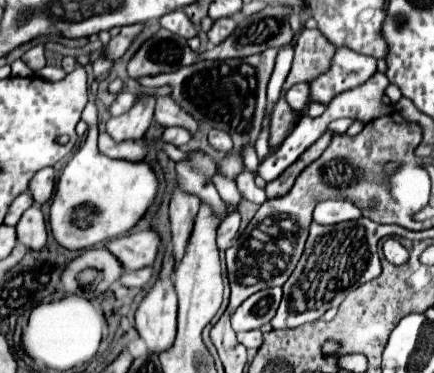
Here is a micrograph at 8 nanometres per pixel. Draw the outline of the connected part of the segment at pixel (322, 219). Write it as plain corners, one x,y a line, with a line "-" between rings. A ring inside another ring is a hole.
323,200
315,206
313,222
317,224
339,224
345,220
355,220
361,216
361,210
349,200

